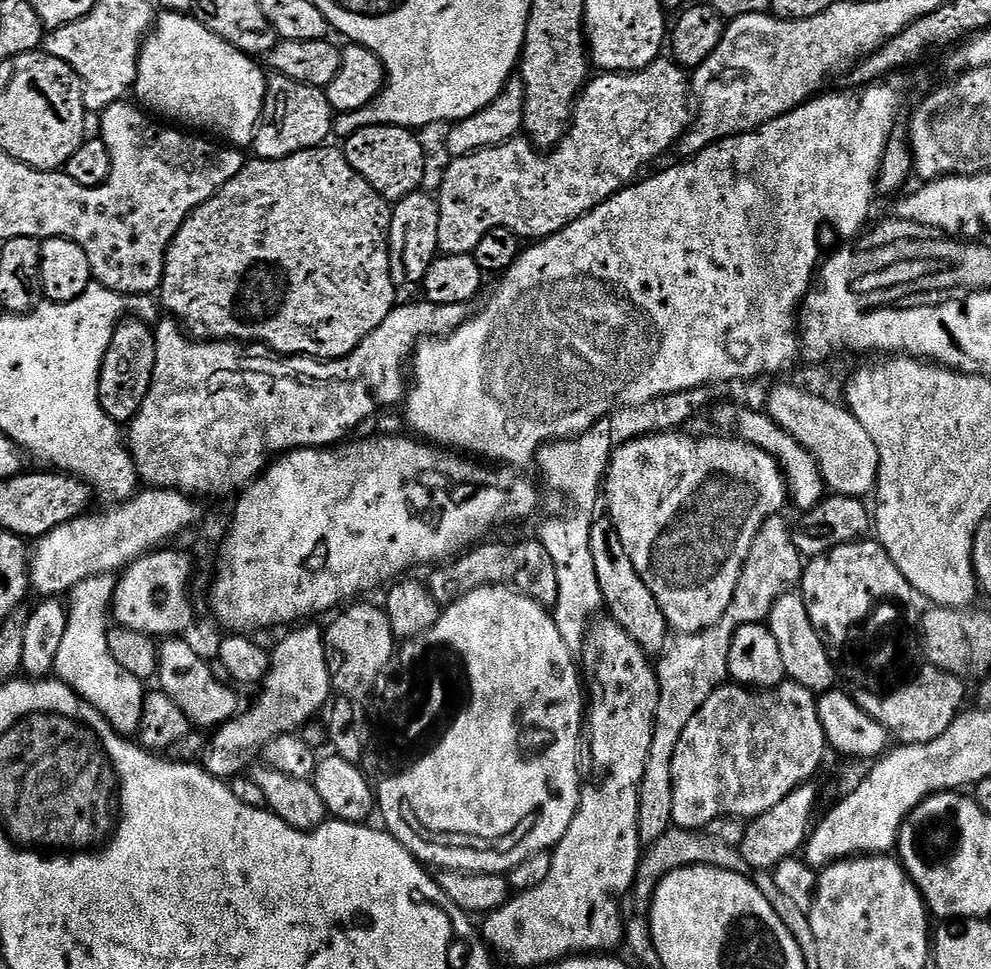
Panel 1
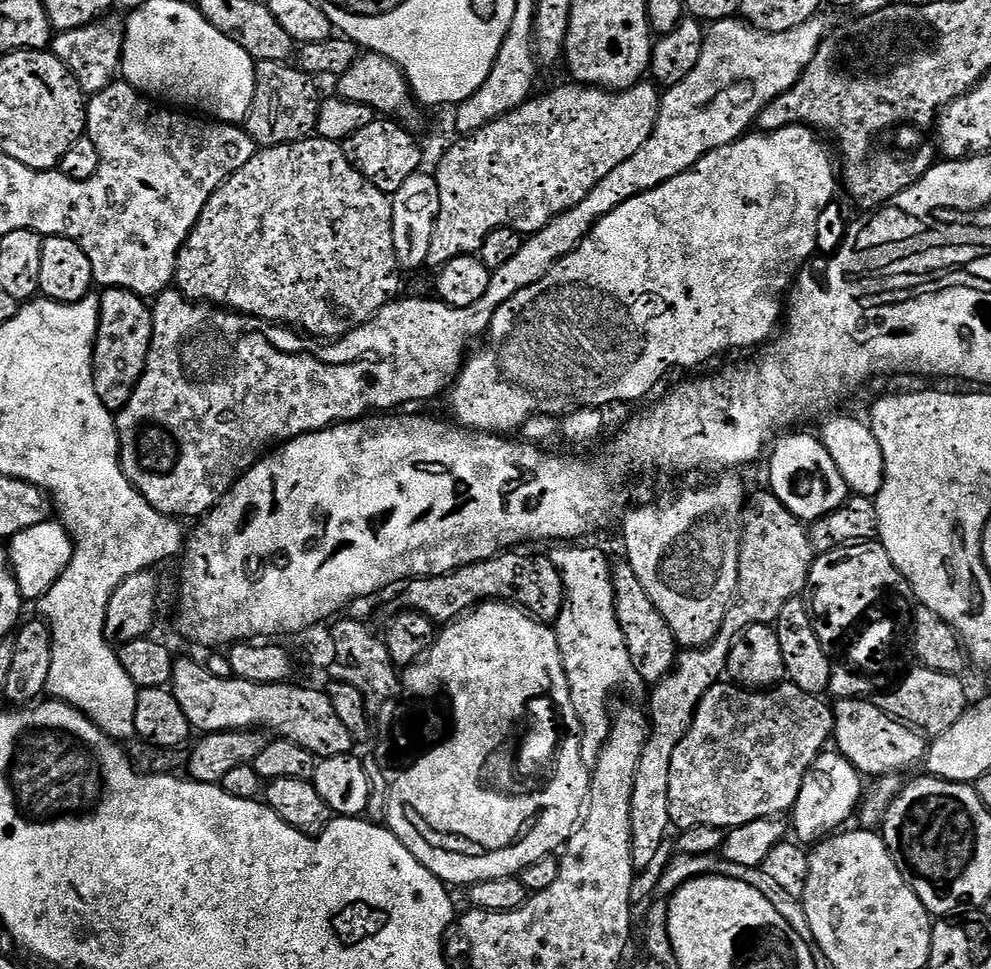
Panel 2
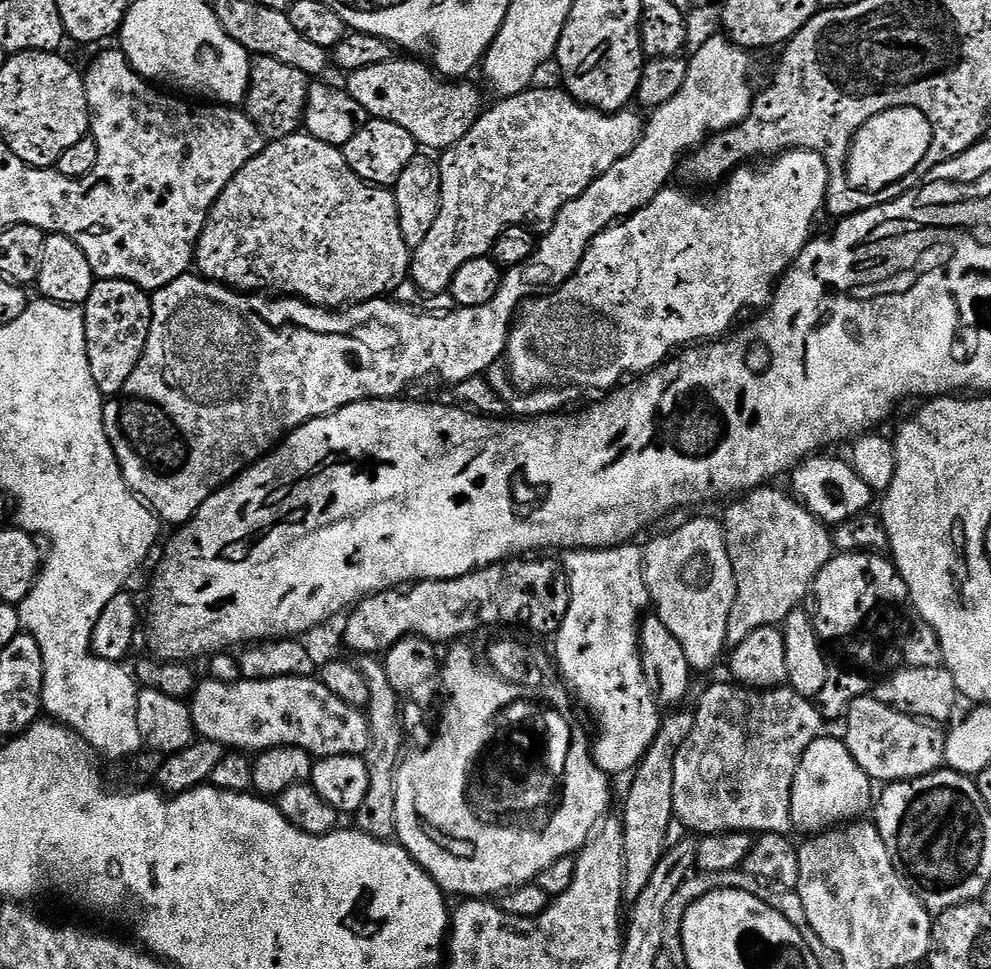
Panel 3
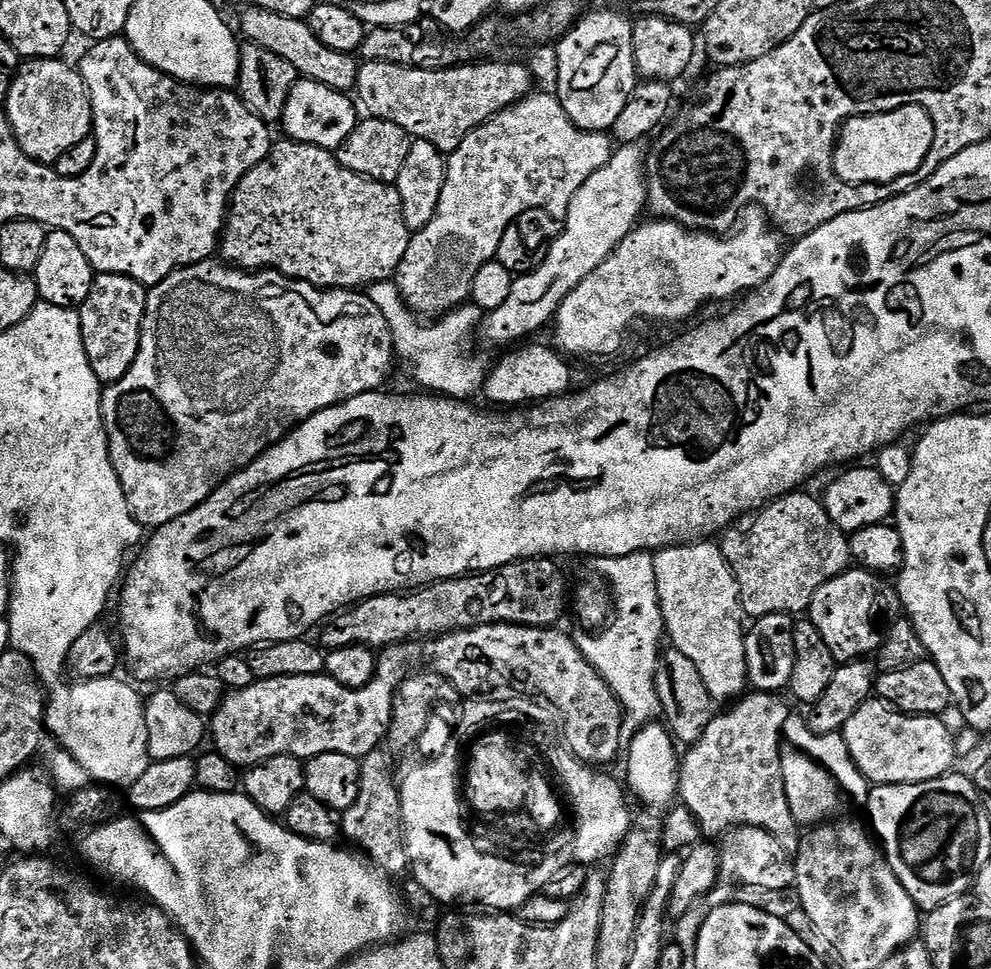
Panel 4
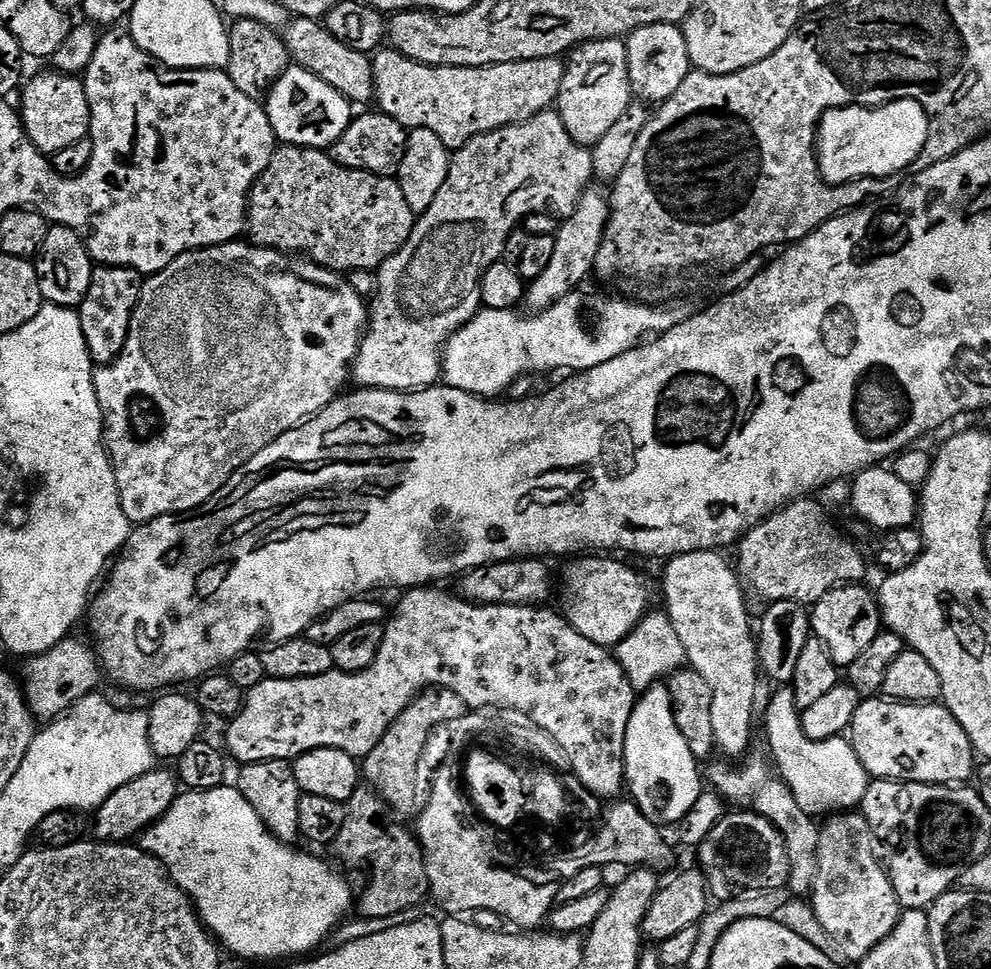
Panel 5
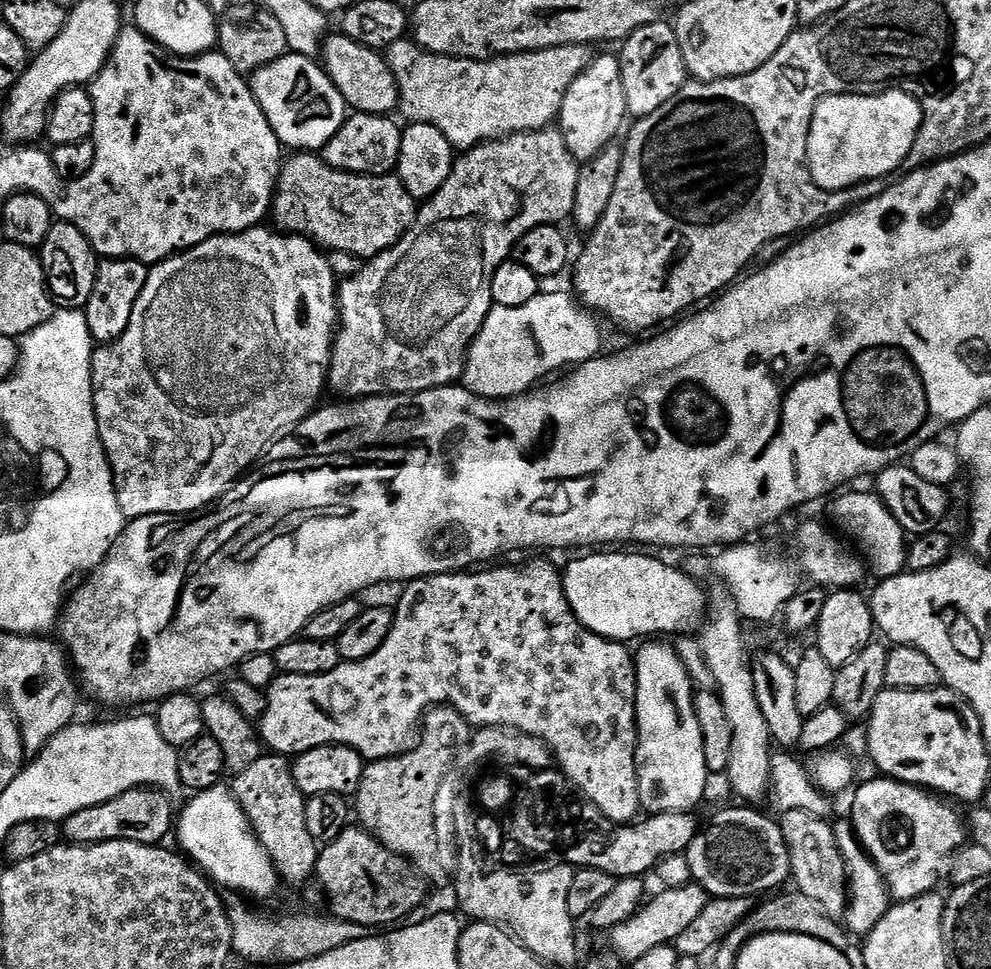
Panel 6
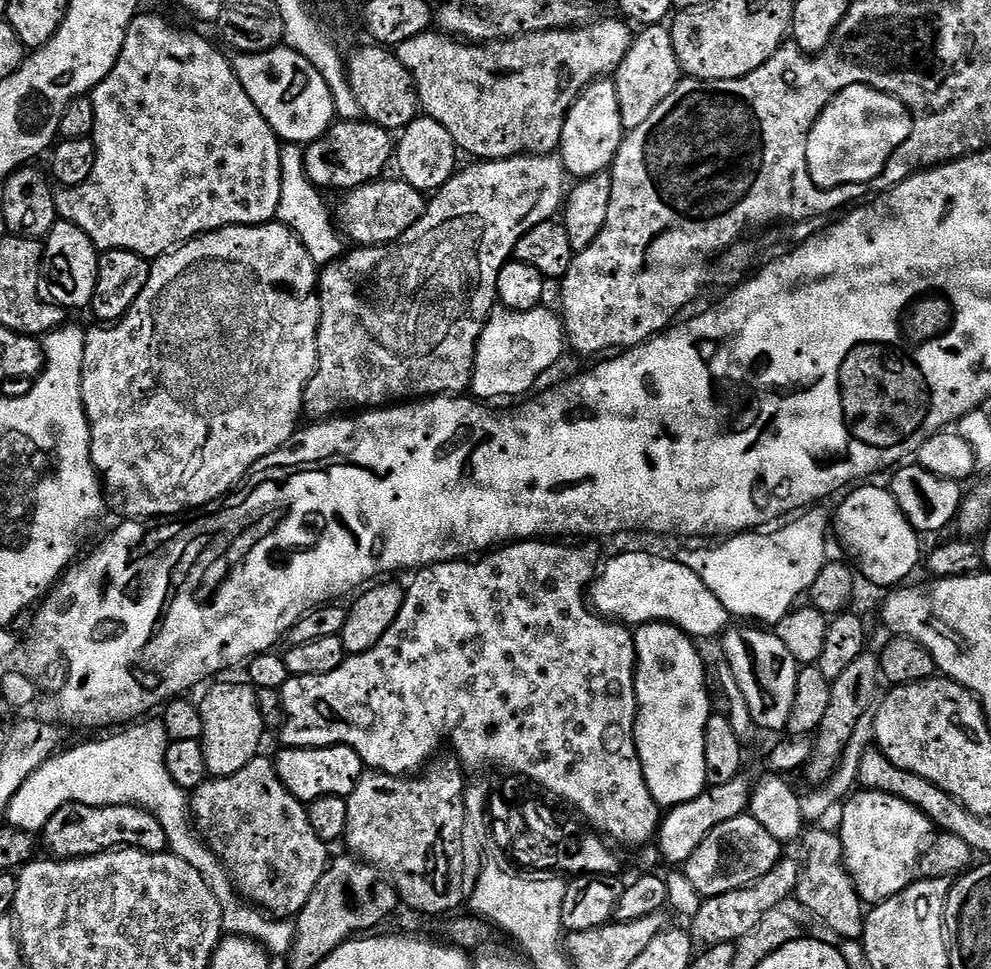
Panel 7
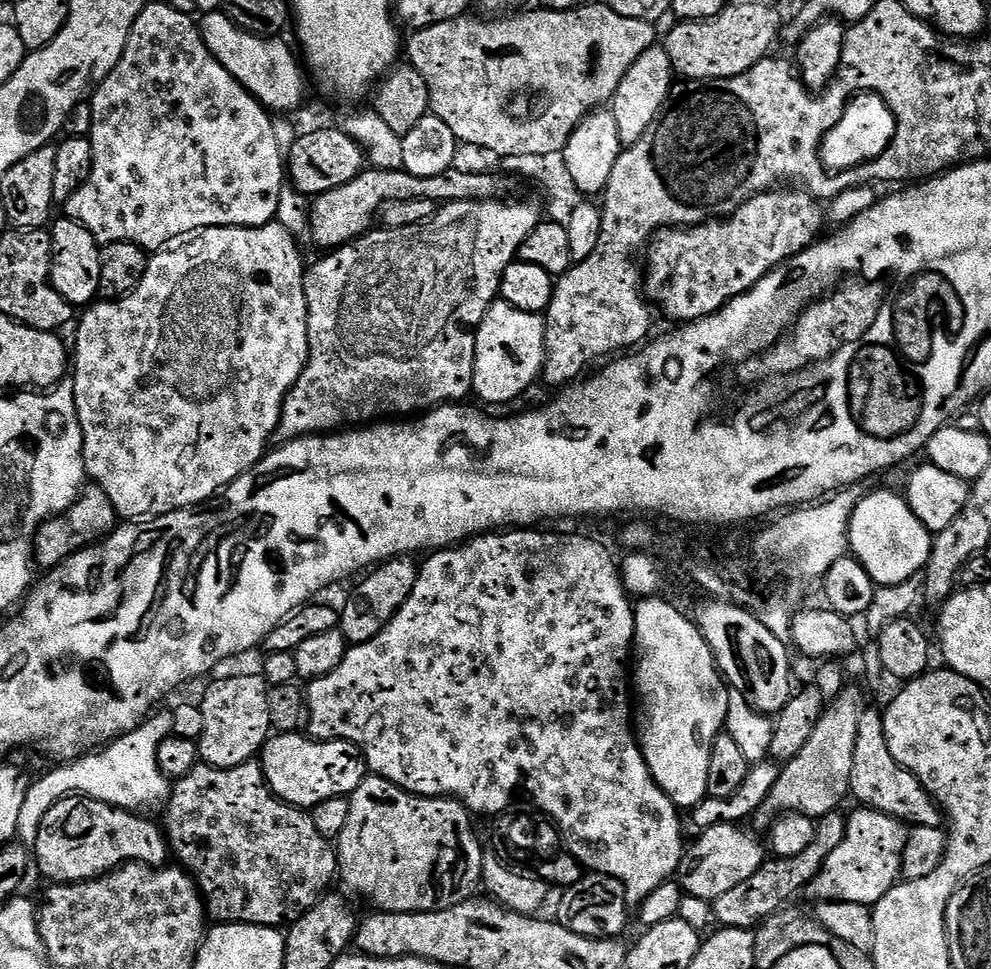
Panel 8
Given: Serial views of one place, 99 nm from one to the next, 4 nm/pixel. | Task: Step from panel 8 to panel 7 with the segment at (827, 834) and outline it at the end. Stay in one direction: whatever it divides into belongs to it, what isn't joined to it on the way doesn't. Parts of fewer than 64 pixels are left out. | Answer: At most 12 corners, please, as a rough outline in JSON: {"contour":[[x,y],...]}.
{"contour":[[786,856],[749,887],[703,899],[689,935],[737,943],[795,895],[798,860]]}

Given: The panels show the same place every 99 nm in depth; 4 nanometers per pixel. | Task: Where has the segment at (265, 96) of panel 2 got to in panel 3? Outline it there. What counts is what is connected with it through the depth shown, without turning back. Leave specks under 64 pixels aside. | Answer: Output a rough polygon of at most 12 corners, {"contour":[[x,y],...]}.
{"contour":[[252,60],[242,108],[265,141],[301,131],[310,77]]}

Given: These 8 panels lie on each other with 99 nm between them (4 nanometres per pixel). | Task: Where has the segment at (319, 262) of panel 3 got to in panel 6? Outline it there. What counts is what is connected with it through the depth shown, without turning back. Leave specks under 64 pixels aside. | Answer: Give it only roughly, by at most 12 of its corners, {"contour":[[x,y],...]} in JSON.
{"contour":[[316,154],[281,167],[274,216],[329,253],[371,258],[416,221],[399,175]]}

